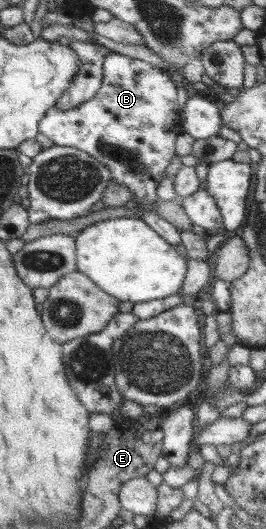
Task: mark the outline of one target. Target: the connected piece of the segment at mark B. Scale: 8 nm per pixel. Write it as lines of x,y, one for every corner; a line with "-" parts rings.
112,51
102,66
104,79
96,95
77,108
61,110
56,105
49,108
39,122
39,132
55,142
55,146
74,147
103,162
111,170
112,181
125,184
133,192
133,199
139,199
137,209
142,211
139,219
175,247
183,259
188,259
180,230
152,211
159,201
157,184
166,176
167,166
176,156
175,140
184,131
178,91
171,74

